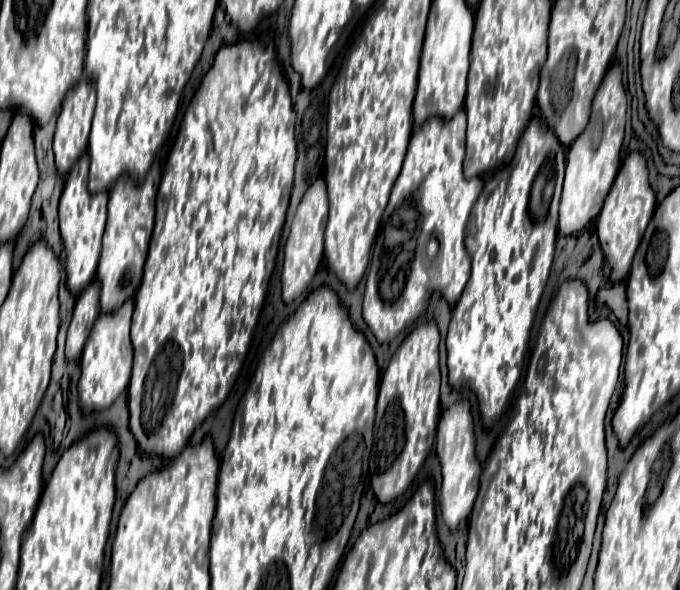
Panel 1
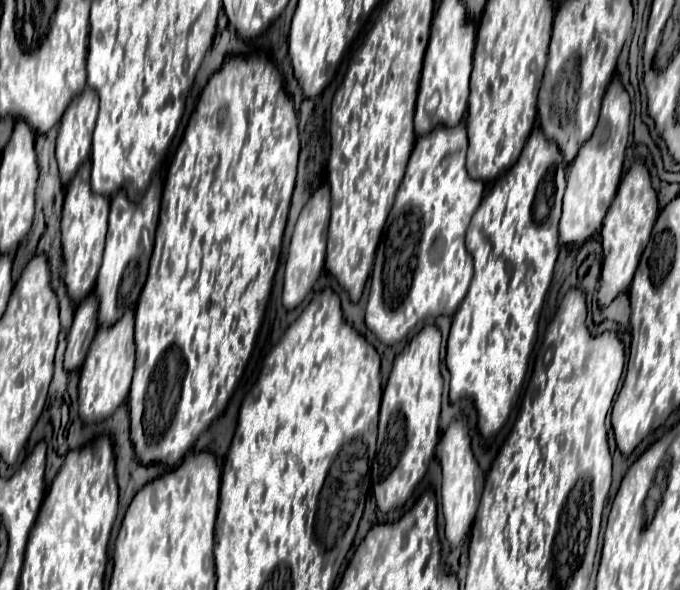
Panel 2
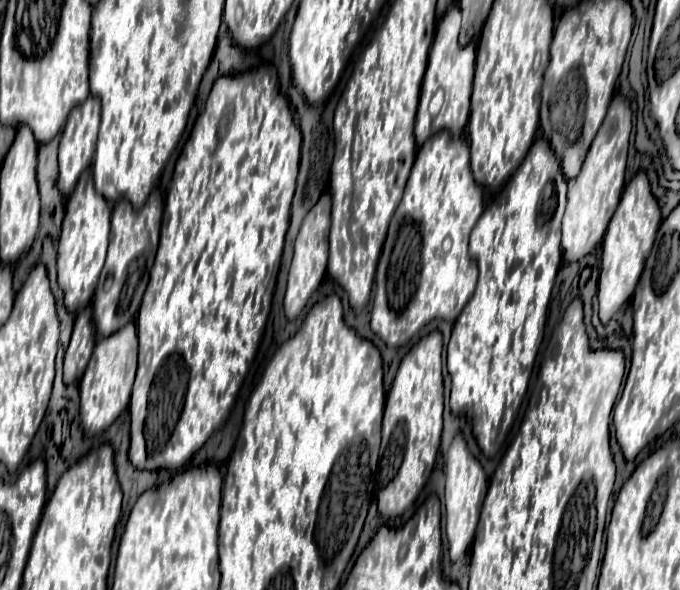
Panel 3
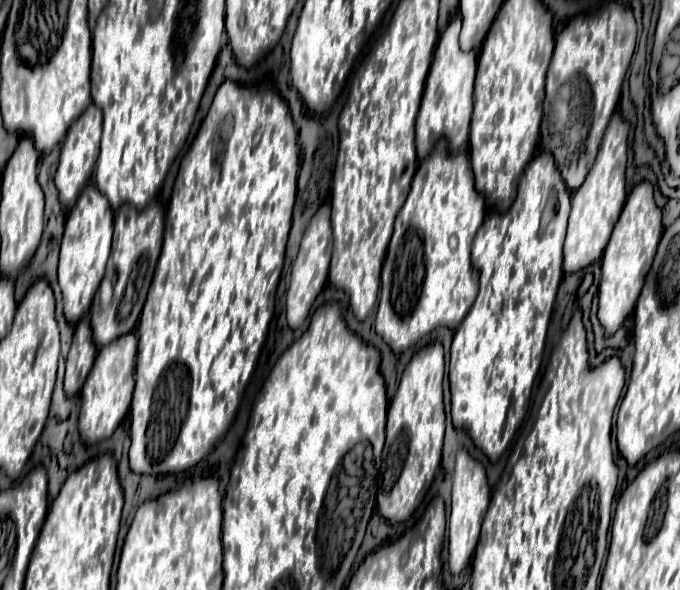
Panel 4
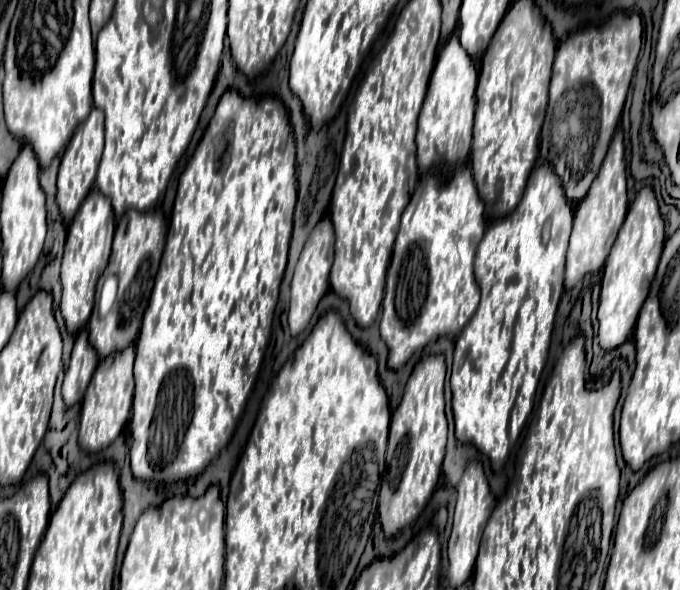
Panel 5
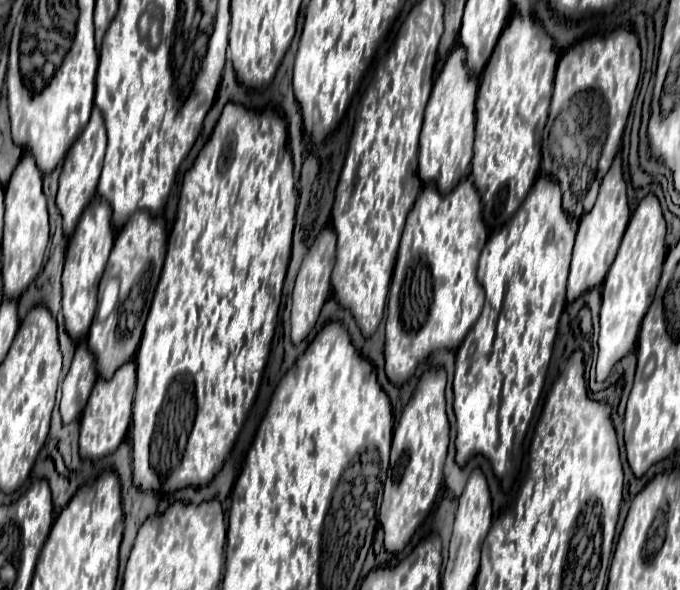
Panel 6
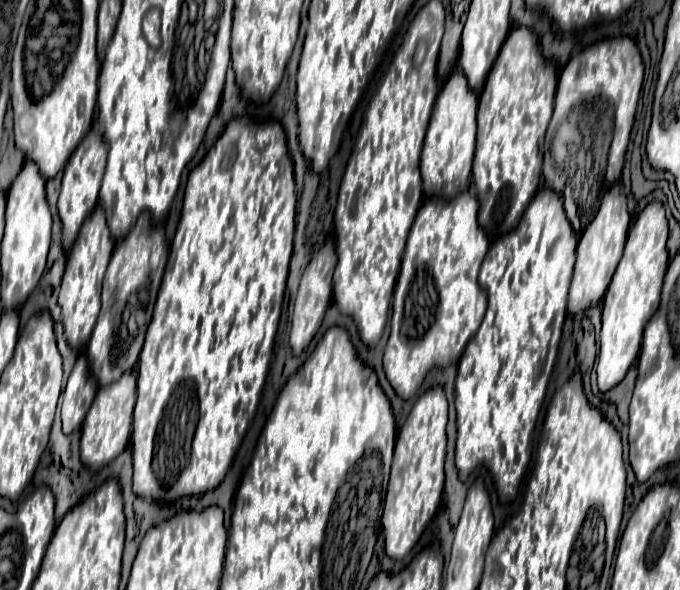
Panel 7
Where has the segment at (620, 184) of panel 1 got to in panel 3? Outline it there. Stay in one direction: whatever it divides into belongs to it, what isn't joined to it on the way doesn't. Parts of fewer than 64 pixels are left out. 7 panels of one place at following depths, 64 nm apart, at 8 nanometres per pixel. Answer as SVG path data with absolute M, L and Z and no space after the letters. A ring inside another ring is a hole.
M644 172L636 174L630 184L626 186L622 200L612 216L608 232L602 242L602 268L600 268L600 282L598 282L598 300L600 300L600 320L608 324L614 314L618 314L630 300L644 270L648 252L656 240L656 232L660 226L660 208L656 198L650 192L650 182Z

